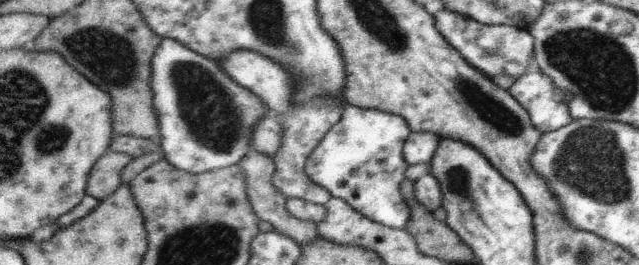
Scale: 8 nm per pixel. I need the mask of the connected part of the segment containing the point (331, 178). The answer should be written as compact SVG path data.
M348 104L344 118L333 127L324 142L309 159L308 175L316 183L332 192L332 195L349 203L361 216L389 228L401 229L411 221L411 209L404 200L400 188L405 179L405 169L409 165L407 157L403 157L403 143L411 137L411 129L404 117L379 109L361 109Z

